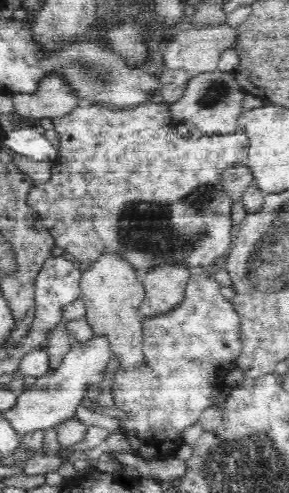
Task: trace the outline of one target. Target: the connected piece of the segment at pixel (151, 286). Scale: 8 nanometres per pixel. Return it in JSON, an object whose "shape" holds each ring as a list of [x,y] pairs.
{"shape":[[[163,263],[142,277],[145,295],[138,312],[141,317],[161,314],[183,301],[190,268],[182,263]]]}

